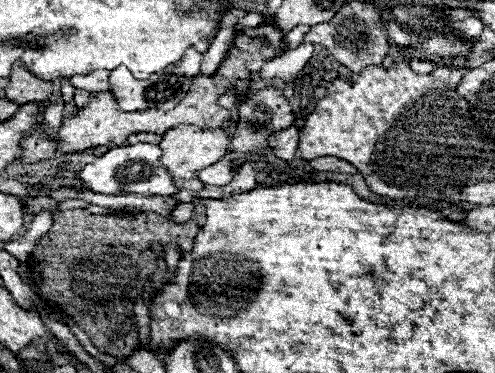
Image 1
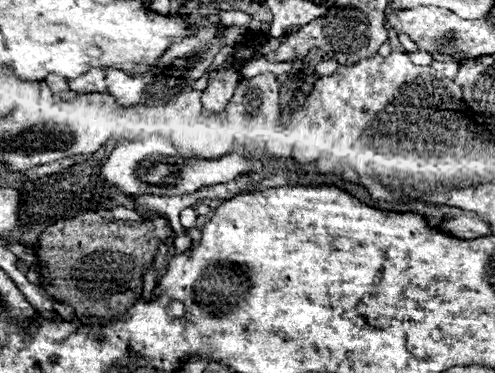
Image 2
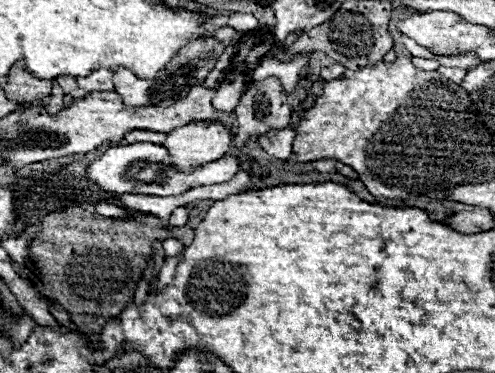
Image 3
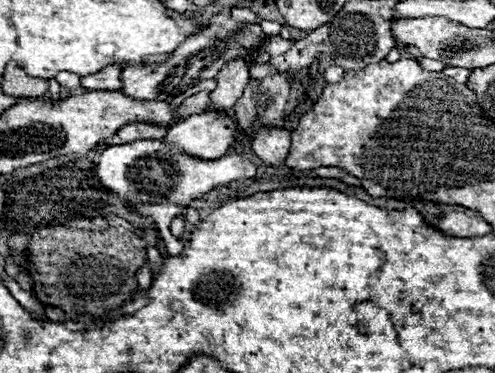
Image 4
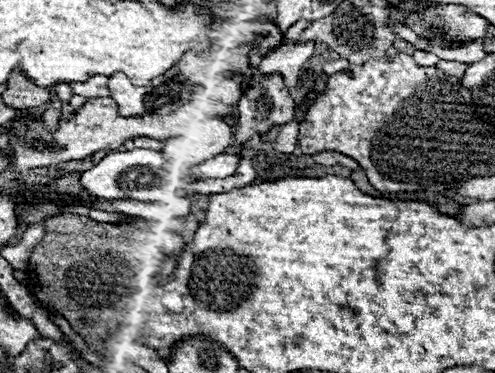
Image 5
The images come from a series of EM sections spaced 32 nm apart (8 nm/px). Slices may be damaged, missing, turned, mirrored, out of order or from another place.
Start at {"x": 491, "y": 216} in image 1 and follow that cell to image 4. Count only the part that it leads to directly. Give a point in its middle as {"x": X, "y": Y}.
{"x": 459, "y": 225}

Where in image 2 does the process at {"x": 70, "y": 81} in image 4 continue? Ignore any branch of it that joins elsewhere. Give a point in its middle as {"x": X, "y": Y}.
{"x": 58, "y": 84}

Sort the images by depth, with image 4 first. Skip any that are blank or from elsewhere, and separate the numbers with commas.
4, 2, 3, 5, 1

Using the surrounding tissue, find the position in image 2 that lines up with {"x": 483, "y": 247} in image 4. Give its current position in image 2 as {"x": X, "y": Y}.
{"x": 480, "y": 248}

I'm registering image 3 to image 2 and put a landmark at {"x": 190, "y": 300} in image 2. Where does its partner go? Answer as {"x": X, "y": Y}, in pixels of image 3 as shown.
{"x": 185, "y": 300}

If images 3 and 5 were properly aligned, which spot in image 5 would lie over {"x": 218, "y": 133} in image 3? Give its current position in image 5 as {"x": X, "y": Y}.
{"x": 219, "y": 126}

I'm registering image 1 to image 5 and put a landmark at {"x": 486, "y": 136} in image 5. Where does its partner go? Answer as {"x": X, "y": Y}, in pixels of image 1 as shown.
{"x": 484, "y": 142}

